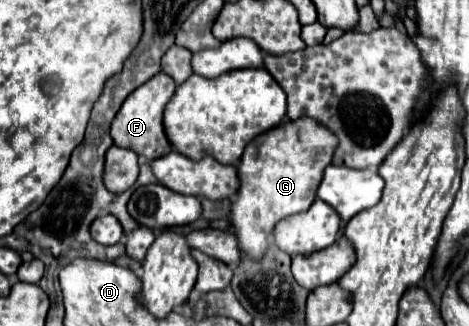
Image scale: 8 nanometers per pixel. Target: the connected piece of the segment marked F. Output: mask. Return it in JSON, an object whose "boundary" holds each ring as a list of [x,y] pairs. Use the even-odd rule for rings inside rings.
{"boundary":[[[158,73],[154,75],[150,81],[146,81],[142,87],[138,87],[134,93],[128,95],[128,99],[124,101],[124,105],[120,107],[110,135],[114,139],[114,143],[118,143],[120,147],[132,149],[138,155],[144,155],[148,161],[156,159],[158,155],[166,155],[172,151],[172,145],[164,133],[164,125],[162,125],[162,113],[166,103],[172,99],[176,91],[176,83],[174,79],[170,79],[170,75],[166,73]]]}

